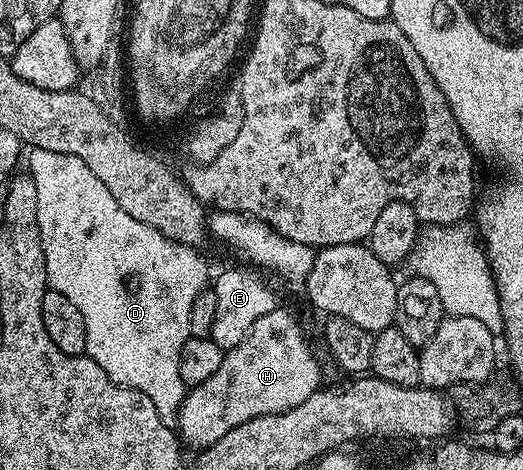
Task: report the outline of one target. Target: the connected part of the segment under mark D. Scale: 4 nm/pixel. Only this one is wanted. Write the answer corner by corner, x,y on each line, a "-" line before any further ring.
30,149
28,155
30,155
28,172
36,183
36,219
40,223
40,239
44,247
46,283
49,288
60,291
60,295
68,295
68,299
72,299
72,303
80,307
80,315
84,315
84,331
86,332
85,356
100,363
108,379
112,379
118,385
127,385
130,389
148,395
148,399
156,403
156,411
160,411
162,418
168,423
173,422
188,392
188,386
180,379
180,351
186,340
191,337
190,316
196,295
200,295
208,285
205,259
198,254
199,250
195,246
182,245
179,241
173,241
160,231
156,231
156,227
148,227
148,223
140,223
140,219
132,219
132,215
128,215
128,211
124,211
120,203
116,203
112,191
108,191
108,187
104,187
104,183
100,183
100,179
92,175
84,159
76,159
76,155
60,155
56,151
44,151
43,149

